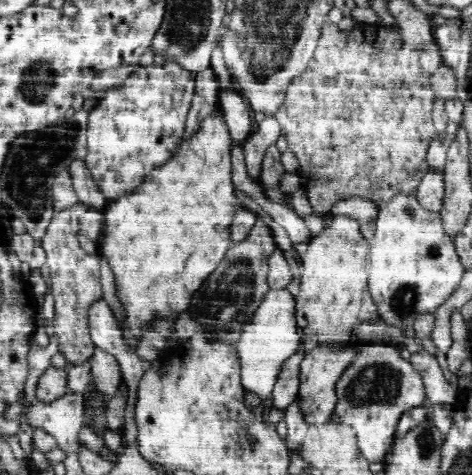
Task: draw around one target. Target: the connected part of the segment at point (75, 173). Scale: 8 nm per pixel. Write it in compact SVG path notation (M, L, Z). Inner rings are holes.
M76 160L71 163L70 177L81 204L89 210L97 212L104 212L107 209L110 201L94 183L93 177L83 160Z

